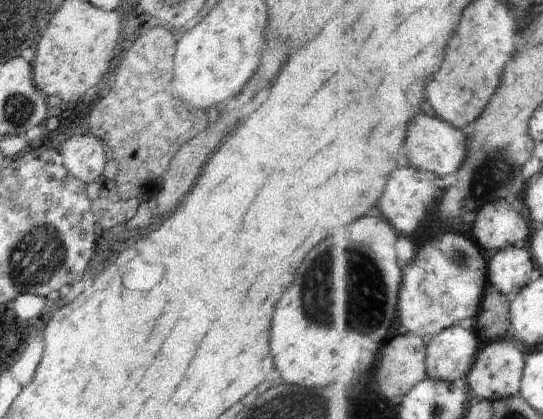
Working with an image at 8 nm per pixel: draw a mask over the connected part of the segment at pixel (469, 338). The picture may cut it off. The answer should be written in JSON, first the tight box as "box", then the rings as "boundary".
{"box":[429,326,477,382],"boundary":[[[453,326],[429,344],[429,376],[449,382],[465,378],[477,360],[477,352],[477,336],[463,326]]]}

